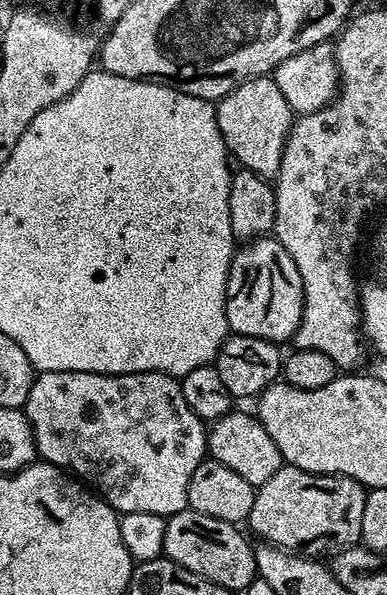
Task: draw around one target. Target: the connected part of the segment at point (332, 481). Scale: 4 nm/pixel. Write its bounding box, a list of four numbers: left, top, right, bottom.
[248,464,367,556]

